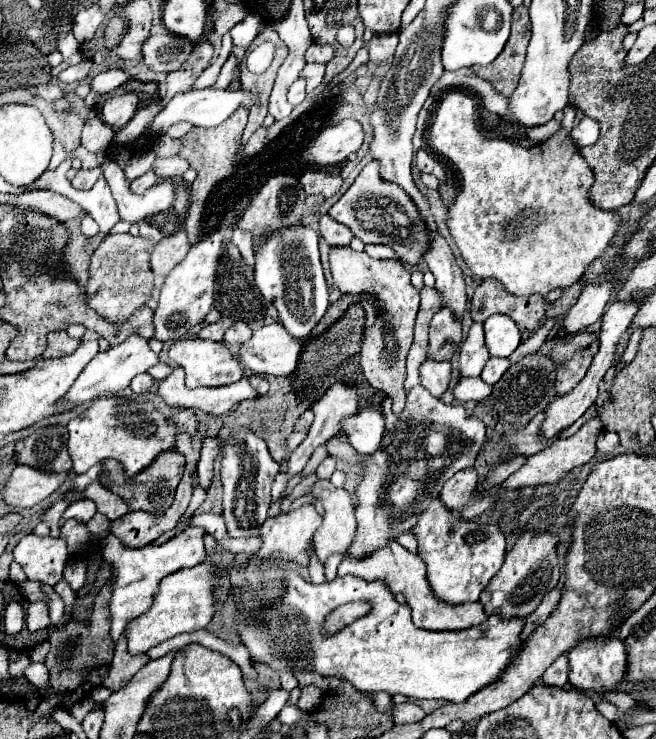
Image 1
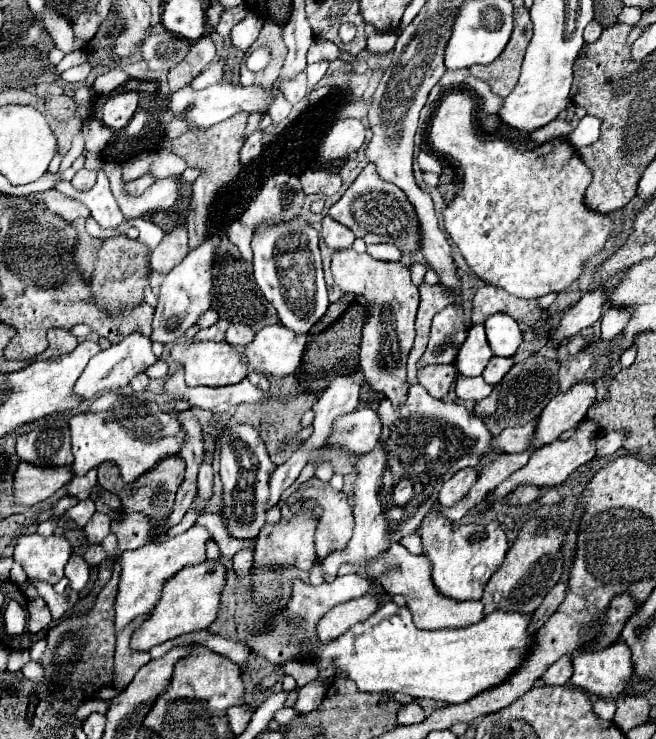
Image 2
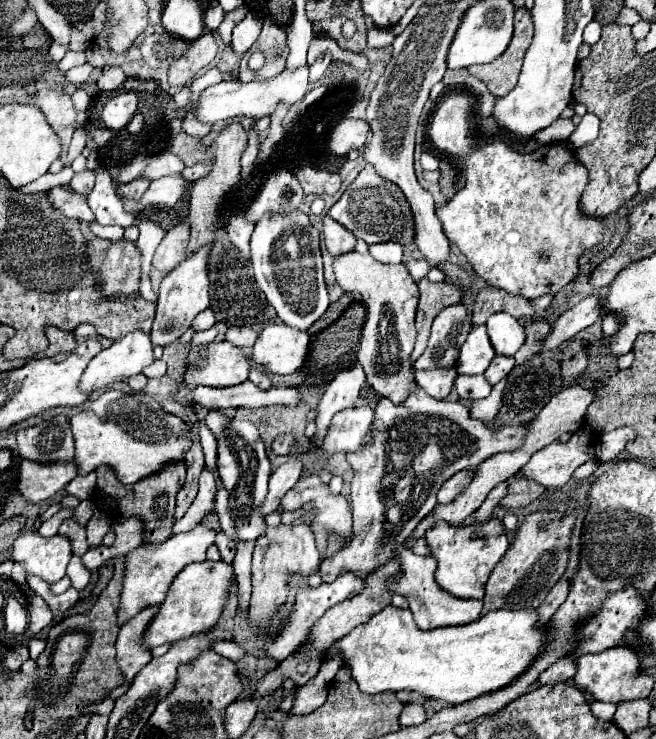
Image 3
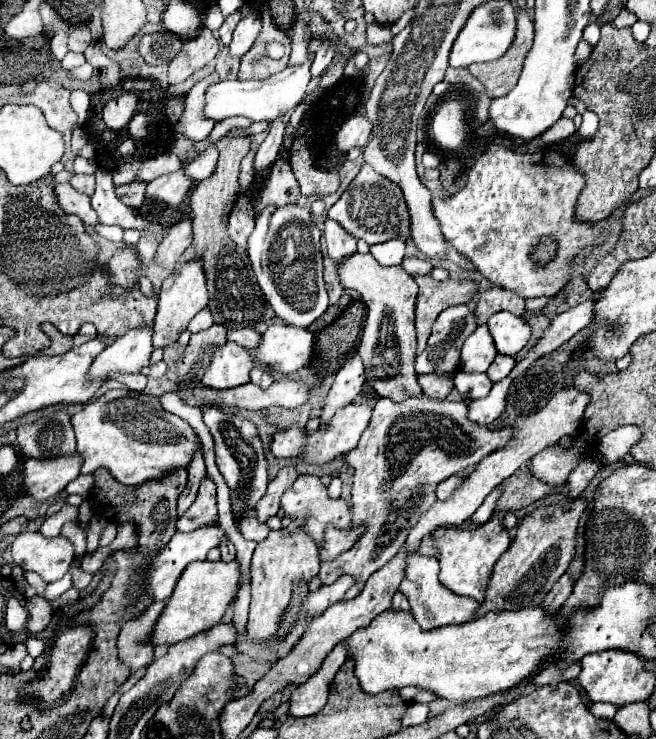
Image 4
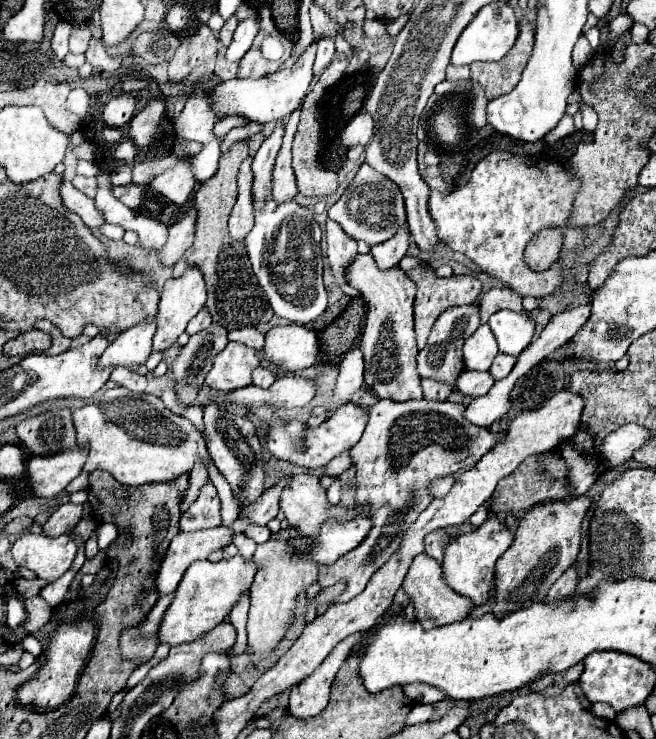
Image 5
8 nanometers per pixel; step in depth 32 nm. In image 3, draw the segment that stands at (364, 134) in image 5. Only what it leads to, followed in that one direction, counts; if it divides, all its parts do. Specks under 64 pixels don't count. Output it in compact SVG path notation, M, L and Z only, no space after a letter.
M344 118L338 122L338 126L332 130L328 138L328 152L336 156L346 156L354 148L362 148L368 140L370 124L366 120L356 120L356 118Z

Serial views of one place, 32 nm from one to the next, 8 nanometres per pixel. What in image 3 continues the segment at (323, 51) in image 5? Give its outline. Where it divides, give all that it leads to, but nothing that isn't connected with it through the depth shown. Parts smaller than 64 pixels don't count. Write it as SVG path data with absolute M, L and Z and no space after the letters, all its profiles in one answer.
M320 54L320 58L314 64L310 64L310 82L318 82L326 74L330 64L332 64L332 56L330 54Z

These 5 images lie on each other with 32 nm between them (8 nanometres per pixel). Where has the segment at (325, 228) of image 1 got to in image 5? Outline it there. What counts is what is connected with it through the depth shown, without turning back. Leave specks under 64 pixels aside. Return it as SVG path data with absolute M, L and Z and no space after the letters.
M328 220L326 222L326 242L328 242L328 262L332 268L332 276L334 282L340 286L340 290L352 298L360 296L360 292L356 288L352 288L346 280L346 268L356 260L358 252L356 252L356 242L350 236L344 236L344 230Z

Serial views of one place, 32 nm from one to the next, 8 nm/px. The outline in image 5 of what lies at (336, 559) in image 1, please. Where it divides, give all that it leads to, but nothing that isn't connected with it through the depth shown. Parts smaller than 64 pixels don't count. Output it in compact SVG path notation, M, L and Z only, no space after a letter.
M380 400L368 406L368 422L362 440L352 448L356 472L356 508L368 500L372 504L372 532L368 540L344 554L336 564L318 570L318 584L330 588L338 582L346 582L346 590L334 600L348 602L368 584L370 576L396 552L396 546L404 538L408 524L432 502L428 496L428 482L444 476L452 476L466 468L472 468L490 448L494 448L504 434L494 434L488 428L478 428L464 420L464 404L454 402L428 402L408 400L392 402Z

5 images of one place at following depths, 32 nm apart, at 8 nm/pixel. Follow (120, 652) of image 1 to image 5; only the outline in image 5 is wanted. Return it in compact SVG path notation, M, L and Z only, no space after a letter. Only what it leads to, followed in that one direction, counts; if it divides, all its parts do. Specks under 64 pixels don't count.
M174 594L162 596L156 602L156 606L152 608L148 620L144 620L142 626L130 628L130 630L126 630L122 634L120 648L122 648L122 652L128 658L136 658L138 662L150 660L150 656L154 654L156 646L160 644L160 640L158 640L158 628L160 628L160 622L164 618L164 612L166 612L166 608L170 606L172 600L174 600Z

